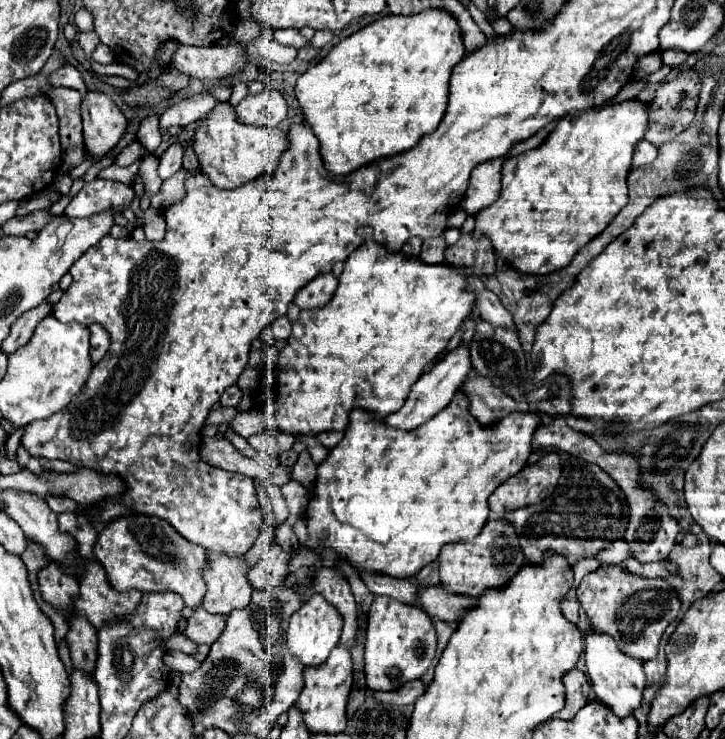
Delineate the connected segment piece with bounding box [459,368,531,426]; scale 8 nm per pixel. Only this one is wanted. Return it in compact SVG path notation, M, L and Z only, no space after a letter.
M475 368L469 370L459 390L469 398L469 412L481 426L493 426L511 412L531 412L529 402L515 402L505 396L501 388L495 388L493 382L477 374Z

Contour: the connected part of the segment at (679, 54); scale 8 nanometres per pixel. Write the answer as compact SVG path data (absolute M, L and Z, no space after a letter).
M667 48L667 50L663 50L663 54L661 54L663 62L669 64L669 66L681 66L681 64L687 60L687 56L689 56L689 54L685 54L685 50L681 50L681 48Z

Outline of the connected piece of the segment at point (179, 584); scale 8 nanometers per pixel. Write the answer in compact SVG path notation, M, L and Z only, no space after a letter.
M127 516L113 520L101 530L95 556L103 564L111 586L119 592L175 592L183 598L183 604L197 608L205 596L205 582L201 578L209 556L205 548L181 538L167 522L153 516Z

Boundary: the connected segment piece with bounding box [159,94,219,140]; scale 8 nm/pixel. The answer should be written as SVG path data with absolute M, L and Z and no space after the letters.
M199 94L199 96L179 100L173 106L169 106L159 120L161 130L163 130L163 140L171 138L167 134L169 126L185 126L185 124L191 124L195 120L201 120L203 116L207 116L217 106L217 102L219 100L211 94Z

